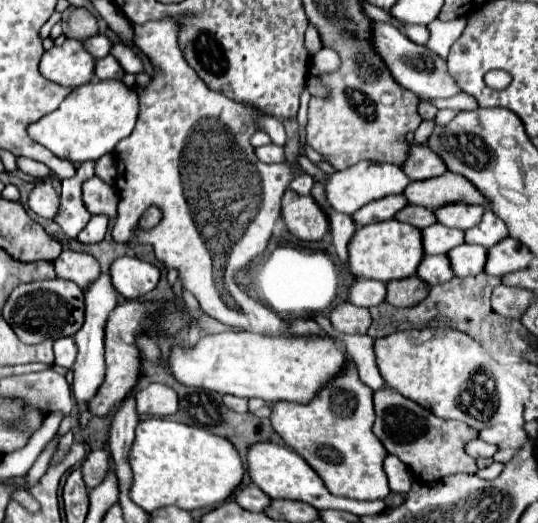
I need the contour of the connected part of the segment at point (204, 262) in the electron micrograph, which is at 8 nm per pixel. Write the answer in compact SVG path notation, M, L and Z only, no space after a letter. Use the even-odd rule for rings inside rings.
M173 16L173 18L161 18L161 20L151 20L151 22L145 22L145 24L139 24L135 26L135 46L145 54L149 56L149 60L159 68L157 74L153 76L151 84L141 90L137 88L139 92L139 102L141 102L141 112L139 112L139 118L137 118L137 124L135 124L135 130L125 138L121 140L121 144L117 144L115 148L115 158L117 158L117 178L115 178L115 186L119 188L119 216L117 216L117 222L113 226L113 240L115 242L125 242L125 244L131 244L131 242L137 242L137 244L151 244L155 248L155 256L157 260L161 260L167 268L175 268L179 270L179 278L183 280L183 288L187 288L189 292L193 292L193 296L199 300L201 304L201 310L227 324L227 326L239 326L239 328L245 328L249 332L259 332L259 334L267 334L267 336L289 336L289 330L287 330L287 322L281 320L273 310L269 310L267 306L263 306L261 302L249 298L237 284L235 284L235 272L247 268L257 256L261 256L267 248L267 242L271 238L271 230L279 218L279 210L281 210L281 196L283 192L287 190L289 182L293 180L293 170L289 164L261 164L253 152L253 146L249 144L249 136L253 132L257 132L257 126L255 126L255 118L259 118L261 114L257 110L249 110L245 104L233 104L233 100L229 100L227 96L221 96L219 92L213 92L209 88L205 88L205 84L201 84L201 78L193 72L193 68L189 68L189 64L185 62L183 54L181 54L181 48L177 44L177 36L179 36L179 24L177 20L181 20L181 16ZM149 206L157 206L163 214L161 222L157 224L157 228L137 228L139 226L139 220L143 216L143 212L149 208Z

